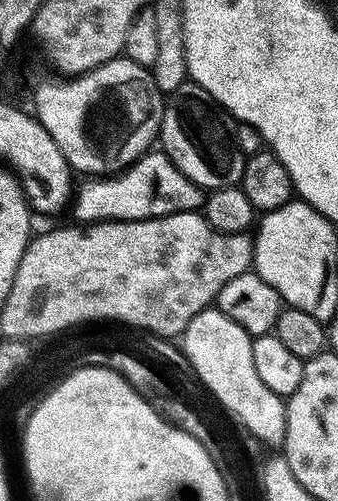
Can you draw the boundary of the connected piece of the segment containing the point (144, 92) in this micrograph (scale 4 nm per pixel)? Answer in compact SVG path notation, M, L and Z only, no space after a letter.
M142 68L141 78L137 78L139 82L133 82L133 90L125 90L121 82L113 82L113 86L101 86L101 94L97 94L93 102L89 102L81 134L85 134L85 146L89 146L89 150L93 150L97 158L101 158L101 166L105 166L105 170L93 170L93 166L89 166L84 177L110 177L124 173L150 153L160 139L163 114L160 109L157 110L154 91L148 87L148 80L148 71Z

